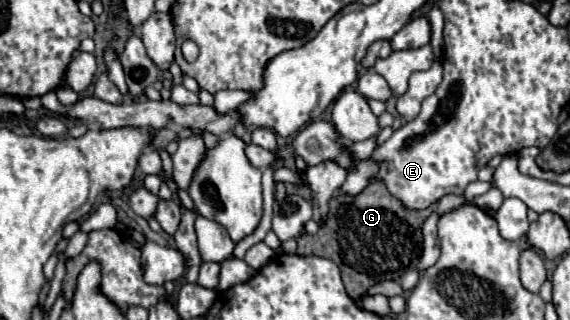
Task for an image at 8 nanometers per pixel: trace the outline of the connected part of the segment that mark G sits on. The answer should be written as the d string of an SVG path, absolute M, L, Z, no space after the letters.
M373 180L357 196L335 196L329 202L329 218L323 220L317 234L301 234L297 238L299 256L321 256L333 260L339 270L347 294L357 300L361 298L375 282L399 280L407 270L415 270L423 250L421 226L425 218L437 210L437 204L431 204L425 210L409 210L401 200L389 194L387 186L381 180Z

